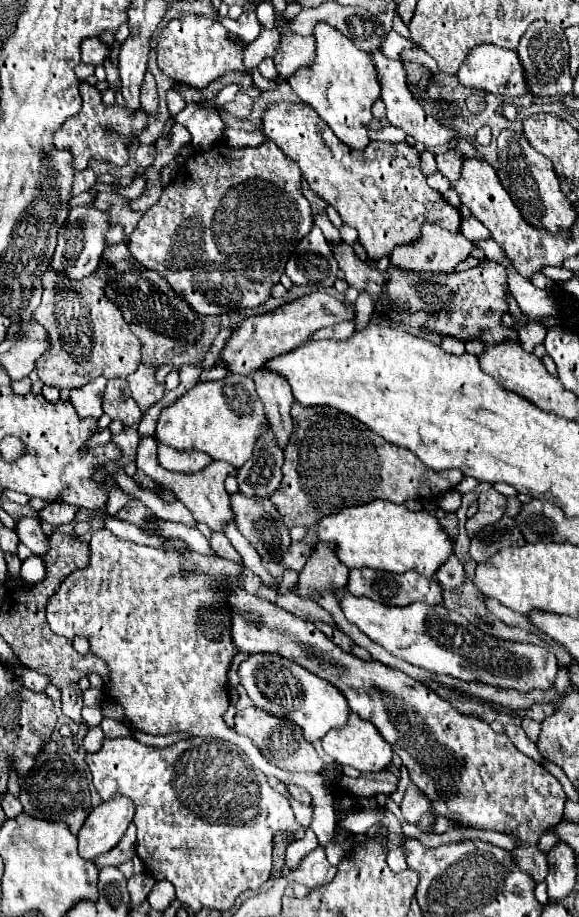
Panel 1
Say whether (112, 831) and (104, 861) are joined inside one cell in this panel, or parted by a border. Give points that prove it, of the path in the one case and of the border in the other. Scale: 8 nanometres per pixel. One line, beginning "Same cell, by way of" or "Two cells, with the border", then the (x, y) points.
Two cells, with the border (94, 862), (94, 859), (111, 851), (122, 840), (131, 822), (134, 821)

